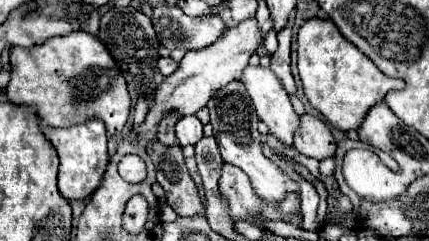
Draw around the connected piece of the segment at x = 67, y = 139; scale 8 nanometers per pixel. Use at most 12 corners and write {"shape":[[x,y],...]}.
{"shape":[[99,119],[41,129],[61,159],[59,191],[85,199],[109,163]]}

